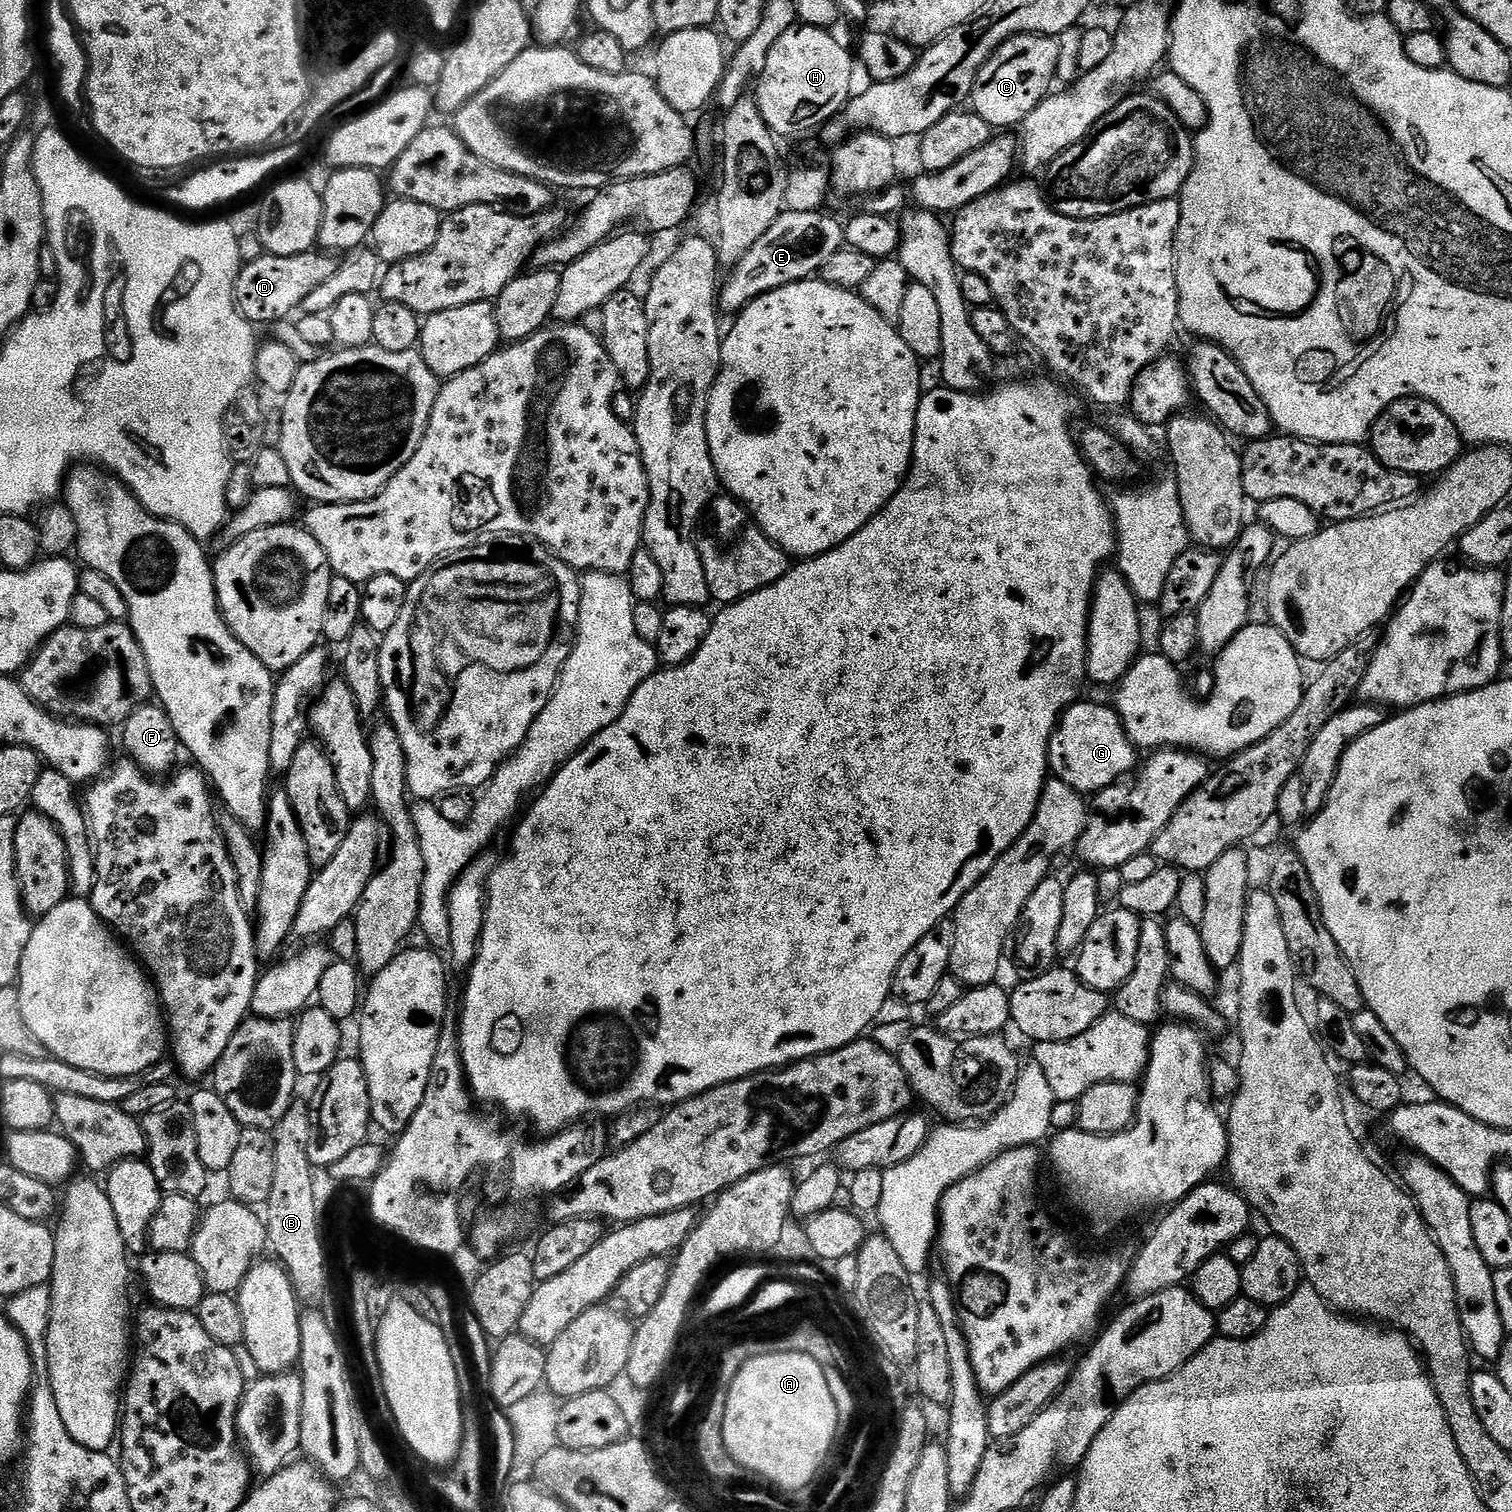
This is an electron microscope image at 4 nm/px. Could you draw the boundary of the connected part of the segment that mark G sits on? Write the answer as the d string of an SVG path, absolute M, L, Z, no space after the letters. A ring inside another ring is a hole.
M1077 702L1070 705L1048 739L1048 767L1051 775L1081 794L1101 792L1127 777L1137 767L1136 755L1136 745L1124 731L1124 724L1115 707L1108 704Z

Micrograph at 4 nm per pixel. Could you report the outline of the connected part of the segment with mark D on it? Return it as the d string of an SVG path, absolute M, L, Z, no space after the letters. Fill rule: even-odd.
M320 250L303 252L297 256L264 256L245 263L236 279L236 308L254 326L275 325L284 322L302 301L322 282L327 282L336 273L338 260L335 255Z

